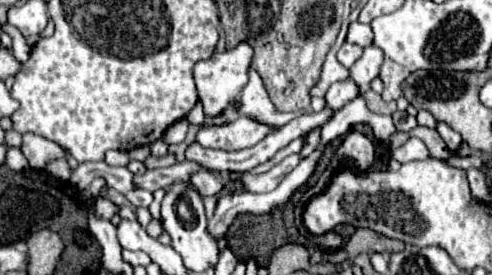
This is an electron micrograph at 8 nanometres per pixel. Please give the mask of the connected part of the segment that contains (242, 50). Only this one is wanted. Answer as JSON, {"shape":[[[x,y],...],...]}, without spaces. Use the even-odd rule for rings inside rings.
{"shape":[[[240,43],[238,47],[224,51],[224,53],[214,53],[210,59],[200,61],[194,67],[194,81],[196,81],[196,91],[198,91],[198,99],[204,107],[204,115],[206,117],[218,117],[222,115],[226,109],[232,107],[232,103],[236,101],[236,97],[240,95],[240,91],[244,89],[244,85],[248,83],[248,67],[252,61],[252,47],[248,43]]]}

